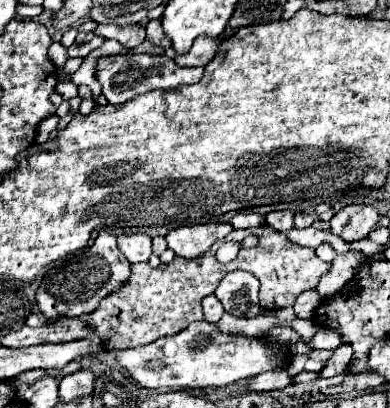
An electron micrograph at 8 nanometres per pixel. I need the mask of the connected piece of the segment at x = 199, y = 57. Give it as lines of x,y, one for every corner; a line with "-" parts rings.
199,37
191,51
185,53
185,55
177,55
175,61
183,67
195,67
195,65
207,65
215,55
217,55
217,49
219,49
219,43
221,39
207,39
207,37

